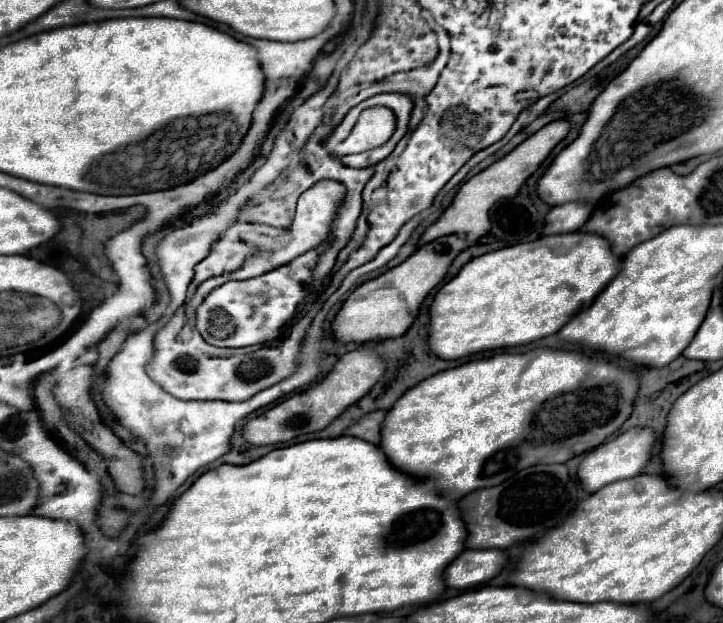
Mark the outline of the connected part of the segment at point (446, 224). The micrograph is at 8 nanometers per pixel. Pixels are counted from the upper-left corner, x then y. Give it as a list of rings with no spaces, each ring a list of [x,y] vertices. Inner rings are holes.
[[[567,119],[551,121],[549,125],[539,129],[535,135],[525,139],[519,147],[515,147],[509,155],[495,161],[485,171],[477,173],[467,183],[463,183],[463,187],[455,195],[451,207],[439,217],[437,223],[427,227],[427,231],[423,233],[419,245],[429,243],[429,241],[439,239],[439,237],[445,237],[445,235],[461,235],[461,233],[465,233],[467,245],[473,245],[477,239],[481,239],[489,231],[489,209],[491,209],[491,205],[499,199],[515,197],[519,193],[521,185],[541,167],[541,163],[547,159],[547,155],[553,151],[553,147],[567,137],[569,129],[571,129],[571,123]]]

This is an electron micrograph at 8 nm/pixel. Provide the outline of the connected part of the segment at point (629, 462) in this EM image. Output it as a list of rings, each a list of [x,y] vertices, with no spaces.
[[[633,427],[633,429],[625,431],[623,435],[619,435],[617,439],[599,445],[579,465],[579,479],[581,479],[583,487],[589,493],[595,493],[597,489],[605,487],[613,481],[621,481],[621,479],[629,479],[629,477],[639,475],[651,459],[653,445],[655,445],[655,431],[649,427]]]

